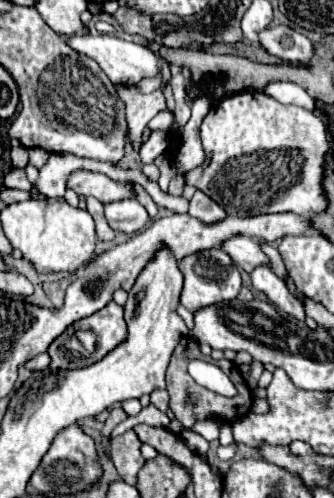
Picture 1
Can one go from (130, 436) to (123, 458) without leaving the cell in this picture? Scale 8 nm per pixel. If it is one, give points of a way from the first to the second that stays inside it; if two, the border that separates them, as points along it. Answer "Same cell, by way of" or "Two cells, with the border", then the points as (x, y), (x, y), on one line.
Same cell, by way of (128, 447)

